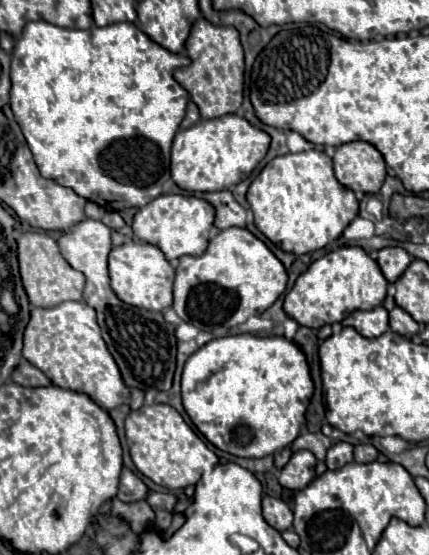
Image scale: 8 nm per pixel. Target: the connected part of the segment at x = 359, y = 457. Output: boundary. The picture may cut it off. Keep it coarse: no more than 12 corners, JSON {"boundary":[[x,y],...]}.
{"boundary":[[372,444],[354,446],[354,460],[360,464],[374,462],[378,450]]}

